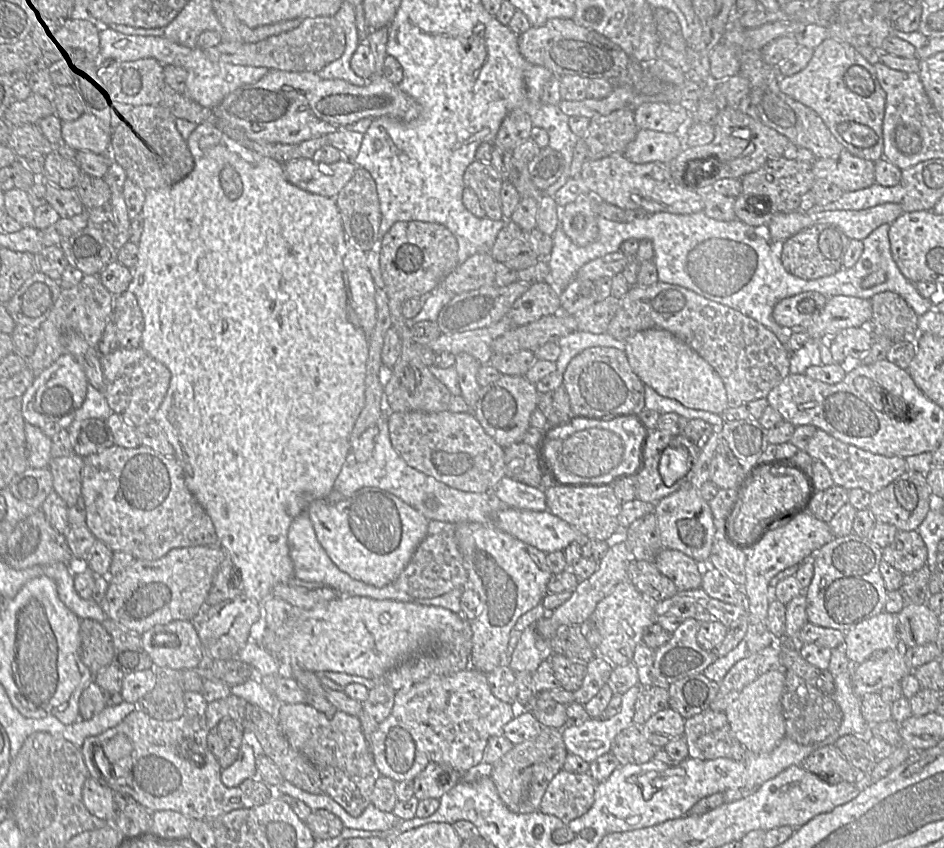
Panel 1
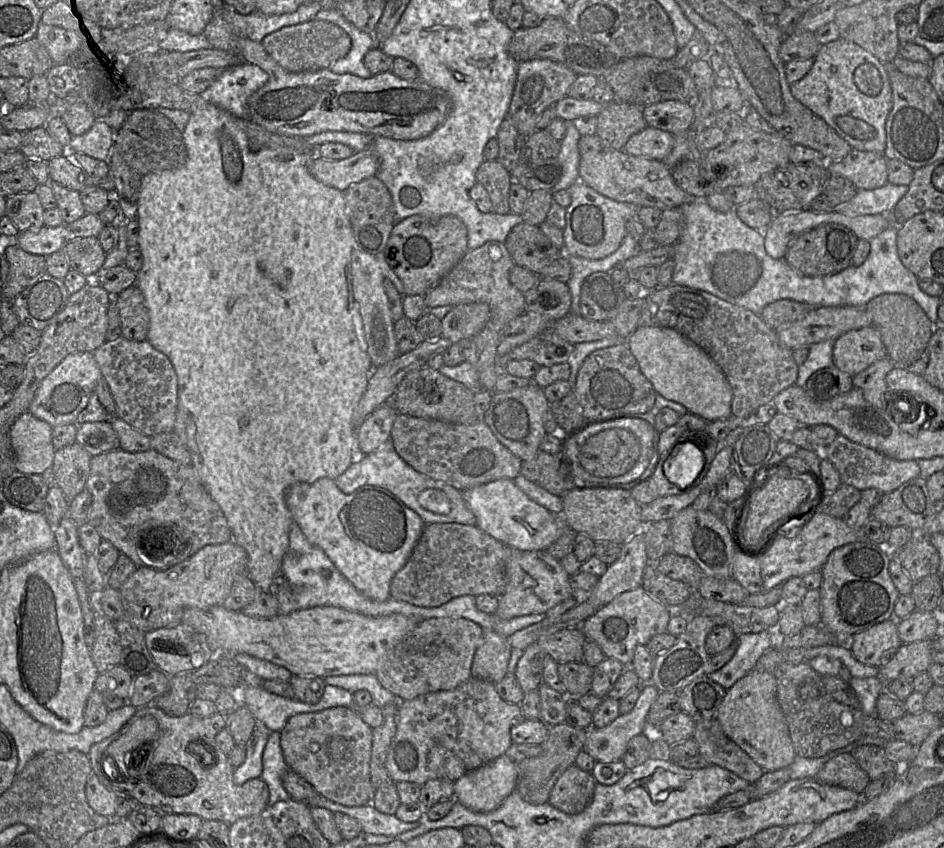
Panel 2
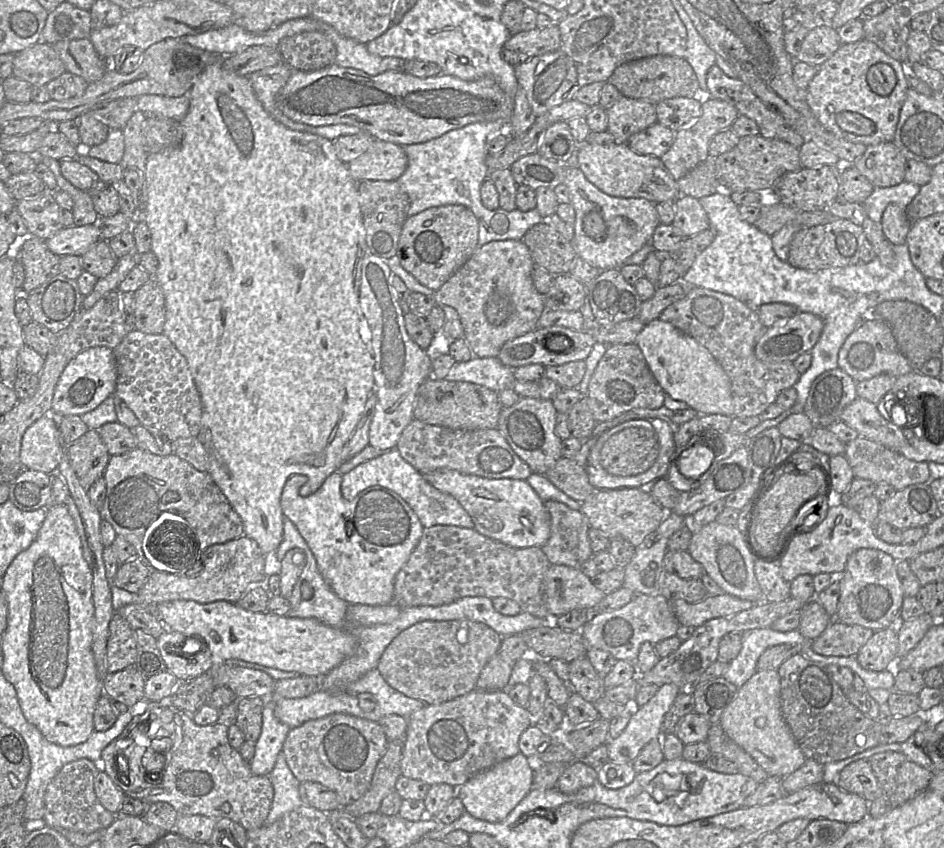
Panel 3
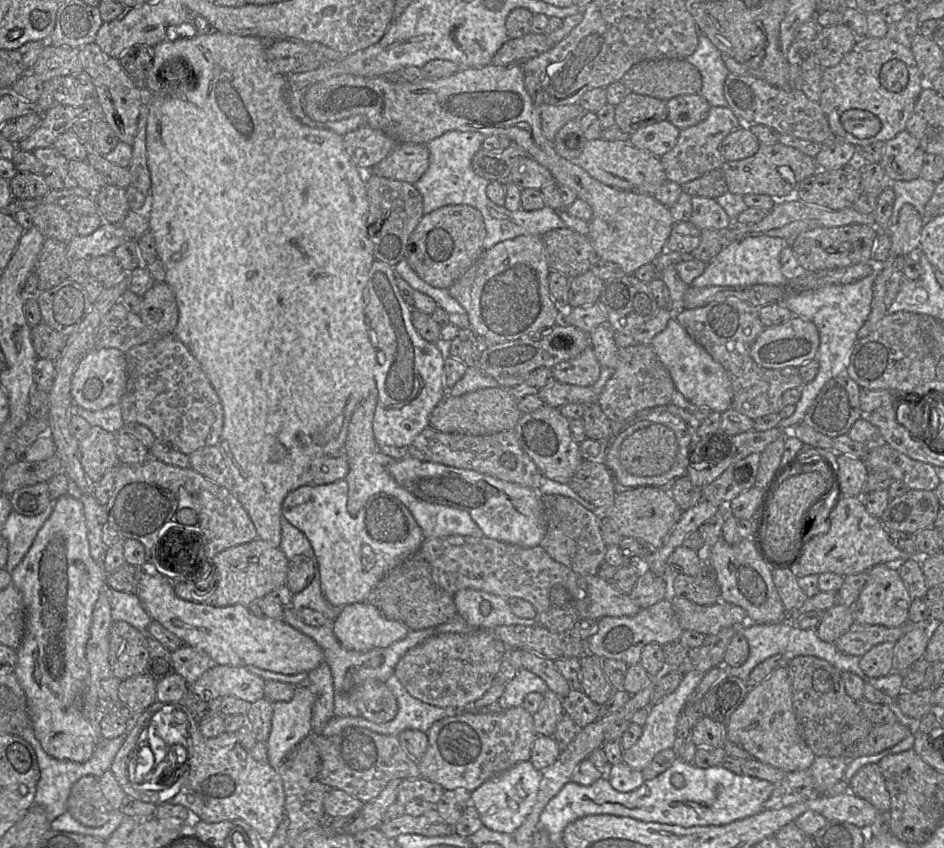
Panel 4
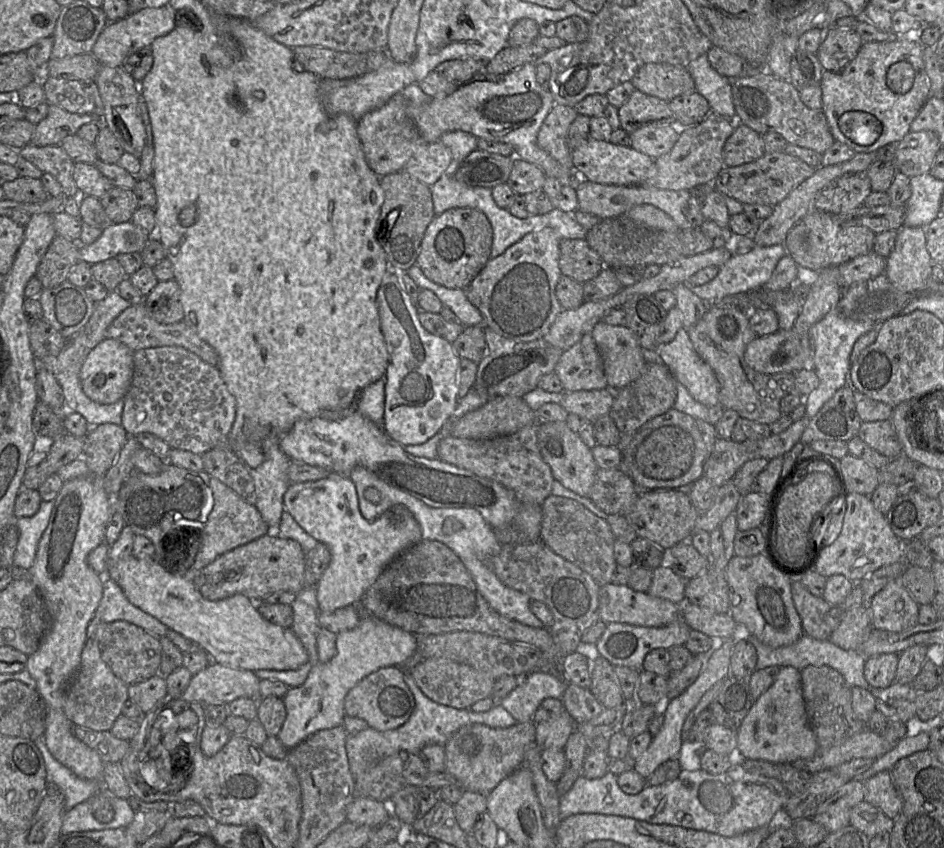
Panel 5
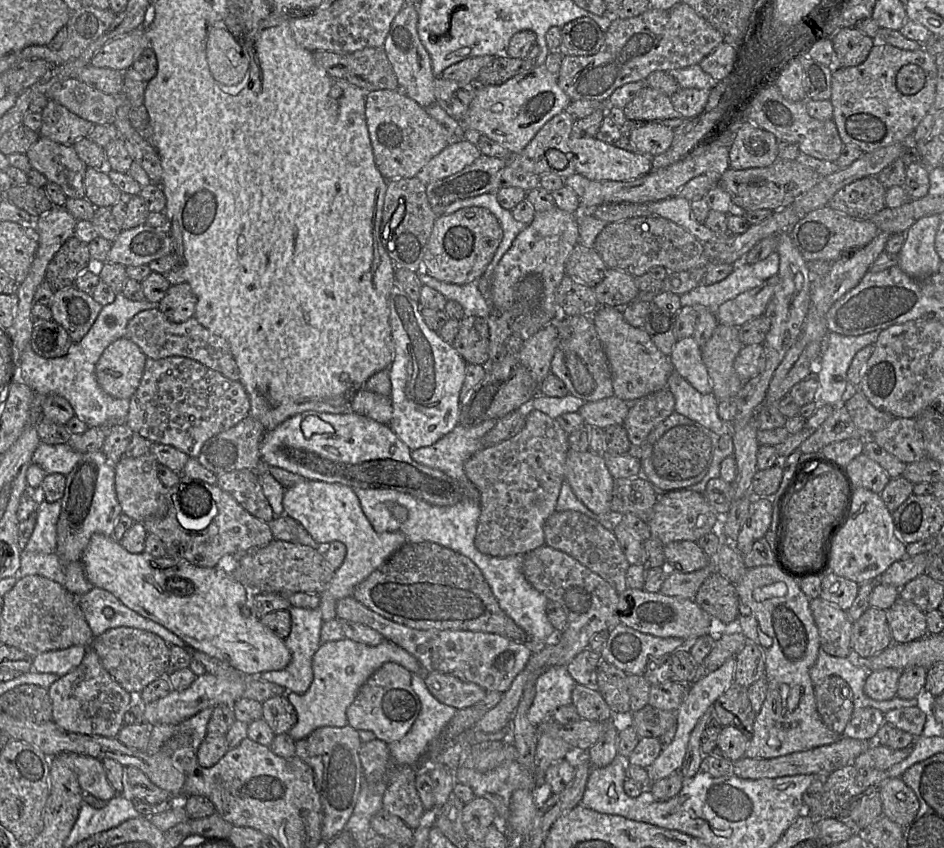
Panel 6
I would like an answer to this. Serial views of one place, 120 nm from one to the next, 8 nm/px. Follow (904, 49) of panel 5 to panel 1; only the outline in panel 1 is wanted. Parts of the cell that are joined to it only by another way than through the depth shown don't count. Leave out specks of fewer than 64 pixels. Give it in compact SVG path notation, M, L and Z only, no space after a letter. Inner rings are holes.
M828 37L813 50L813 56L803 70L791 76L780 76L779 88L786 95L814 110L850 153L872 161L883 157L886 94L880 86L874 66L850 44Z

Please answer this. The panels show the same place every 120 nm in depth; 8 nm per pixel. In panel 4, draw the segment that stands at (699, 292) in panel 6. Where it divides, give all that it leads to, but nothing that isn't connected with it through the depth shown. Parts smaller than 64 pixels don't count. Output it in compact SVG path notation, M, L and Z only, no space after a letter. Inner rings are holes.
M752 236L726 244L709 262L705 271L691 285L702 288L710 286L748 287L760 284L785 285L788 280L781 272L780 253L789 244L781 238L769 236Z

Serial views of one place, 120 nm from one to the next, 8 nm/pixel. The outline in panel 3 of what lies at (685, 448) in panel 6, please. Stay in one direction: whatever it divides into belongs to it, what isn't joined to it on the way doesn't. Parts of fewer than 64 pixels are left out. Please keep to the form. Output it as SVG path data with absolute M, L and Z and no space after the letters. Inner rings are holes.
M658 418L630 420L600 436L590 450L585 468L590 484L596 489L647 488L652 481L666 478L675 451L674 431L666 421Z

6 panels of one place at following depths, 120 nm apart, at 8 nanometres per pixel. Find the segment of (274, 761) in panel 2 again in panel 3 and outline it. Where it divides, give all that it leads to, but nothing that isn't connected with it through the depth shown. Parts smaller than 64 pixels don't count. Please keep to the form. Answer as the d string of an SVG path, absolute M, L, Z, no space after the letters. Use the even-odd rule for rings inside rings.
M283 752L278 755L268 777L274 788L274 798L264 825L273 824L286 813L303 805L299 794L300 781L290 770Z

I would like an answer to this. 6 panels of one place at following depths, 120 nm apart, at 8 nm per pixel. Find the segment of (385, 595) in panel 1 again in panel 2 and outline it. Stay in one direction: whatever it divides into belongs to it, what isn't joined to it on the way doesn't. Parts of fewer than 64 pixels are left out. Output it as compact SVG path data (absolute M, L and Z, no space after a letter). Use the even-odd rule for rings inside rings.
M292 523L289 531L289 547L281 563L281 574L286 578L297 602L297 609L317 606L334 606L348 611L374 617L378 612L387 611L386 606L394 603L409 606L410 603L390 597L385 601L371 600L361 594L336 568L322 549L311 544L300 527Z

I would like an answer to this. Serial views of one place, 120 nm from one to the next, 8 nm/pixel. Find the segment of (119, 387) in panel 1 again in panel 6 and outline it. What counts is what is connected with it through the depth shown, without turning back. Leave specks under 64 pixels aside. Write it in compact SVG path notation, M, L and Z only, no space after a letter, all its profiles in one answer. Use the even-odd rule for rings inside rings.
M184 356L162 359L147 357L141 382L129 399L126 424L133 432L152 442L174 446L195 458L199 456L208 439L247 417L251 406L249 396L239 380L231 380L220 372Z

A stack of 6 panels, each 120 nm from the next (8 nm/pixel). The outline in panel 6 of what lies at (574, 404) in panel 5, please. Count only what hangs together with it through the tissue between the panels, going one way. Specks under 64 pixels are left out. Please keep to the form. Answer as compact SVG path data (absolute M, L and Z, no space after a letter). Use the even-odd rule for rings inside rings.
M615 395L603 400L586 402L578 413L586 425L605 429L612 425L623 425L630 404Z

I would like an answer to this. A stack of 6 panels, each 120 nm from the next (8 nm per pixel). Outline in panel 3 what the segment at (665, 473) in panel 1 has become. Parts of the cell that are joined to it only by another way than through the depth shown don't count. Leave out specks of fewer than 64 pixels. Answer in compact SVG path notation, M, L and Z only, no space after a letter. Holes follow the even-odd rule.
M688 442L682 447L683 451L675 459L676 466L680 473L689 479L696 479L711 466L714 454L711 447L704 442Z

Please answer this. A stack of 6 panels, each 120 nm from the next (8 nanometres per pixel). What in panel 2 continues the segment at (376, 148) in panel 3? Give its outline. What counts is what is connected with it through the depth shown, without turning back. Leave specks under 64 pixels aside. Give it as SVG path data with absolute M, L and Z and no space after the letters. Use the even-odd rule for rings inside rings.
M372 145L341 160L328 160L315 155L310 164L310 173L321 183L345 191L351 184L376 175L379 161Z

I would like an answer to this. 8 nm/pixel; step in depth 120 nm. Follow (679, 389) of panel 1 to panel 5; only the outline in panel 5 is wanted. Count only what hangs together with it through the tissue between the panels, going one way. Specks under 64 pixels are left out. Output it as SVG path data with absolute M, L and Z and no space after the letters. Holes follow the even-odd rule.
M679 329L670 343L659 344L656 351L676 381L680 382L696 401L707 407L719 404L719 383L716 375L694 350L686 329Z

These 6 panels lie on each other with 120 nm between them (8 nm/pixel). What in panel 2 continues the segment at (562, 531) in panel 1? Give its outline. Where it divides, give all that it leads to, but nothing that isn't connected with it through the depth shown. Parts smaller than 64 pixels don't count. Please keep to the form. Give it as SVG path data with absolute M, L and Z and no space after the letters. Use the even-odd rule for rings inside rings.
M498 479L462 491L467 506L476 517L476 526L497 541L521 551L544 551L561 535L561 522L555 514L532 501L511 479Z

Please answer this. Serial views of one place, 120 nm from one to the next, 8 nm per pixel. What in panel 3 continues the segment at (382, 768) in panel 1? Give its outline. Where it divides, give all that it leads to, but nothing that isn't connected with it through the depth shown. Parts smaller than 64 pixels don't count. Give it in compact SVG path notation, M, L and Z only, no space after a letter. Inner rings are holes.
M505 690L473 691L440 704L426 704L409 718L402 744L401 776L421 780L429 785L448 784L459 788L472 776L518 753L519 739L534 720L527 708L518 706Z

